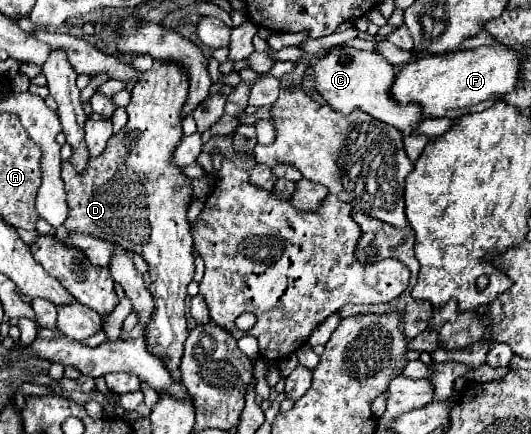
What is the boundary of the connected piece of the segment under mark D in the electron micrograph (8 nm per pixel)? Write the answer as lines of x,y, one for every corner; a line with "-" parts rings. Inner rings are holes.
166,60
154,68
150,68
134,86
132,100
126,108
128,112
128,124
122,132
114,134
108,140
108,148
104,154
90,158
88,172
84,176
76,176
72,172
72,164
62,162
62,180
66,184
68,194
68,208
70,216
64,224
64,228
88,232
92,236
98,236
102,240
108,240
132,254
140,254
148,264
148,274
152,278
150,294
154,298
154,310
150,316
150,322
146,326
146,350
154,356
160,356
160,360
168,360
166,370
170,372
174,382
180,382
180,358
184,350
184,342
188,338
188,322
186,322
186,286
192,282
194,276
194,250
192,250
192,234
190,224
186,218
188,212
188,200
192,198
192,186
188,184
190,178
186,178
180,168
170,164
170,156
178,142
182,140
182,118
180,108
184,106
184,100
188,96
188,74
180,64
174,60

